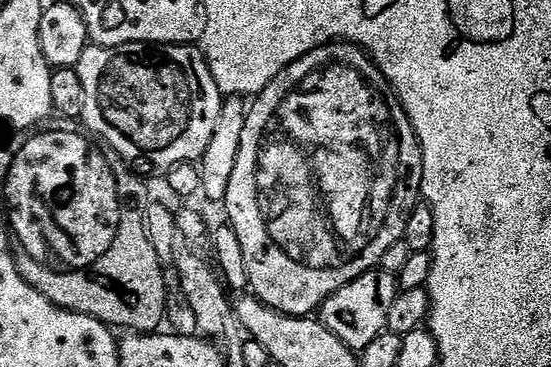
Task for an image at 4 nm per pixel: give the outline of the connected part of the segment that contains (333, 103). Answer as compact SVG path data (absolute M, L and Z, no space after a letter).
M344 41L316 47L314 51L283 69L283 73L279 73L279 77L275 77L275 81L271 81L271 85L252 100L245 116L243 141L239 145L235 173L231 173L231 185L225 194L223 208L225 207L226 213L229 214L228 226L243 245L243 257L247 261L249 274L248 290L260 303L266 303L273 311L298 317L312 316L326 299L343 289L343 285L355 281L363 273L374 270L380 264L377 262L396 243L400 244L404 240L407 221L422 198L422 177L423 153L415 129L387 77L369 58L369 54L362 47Z

